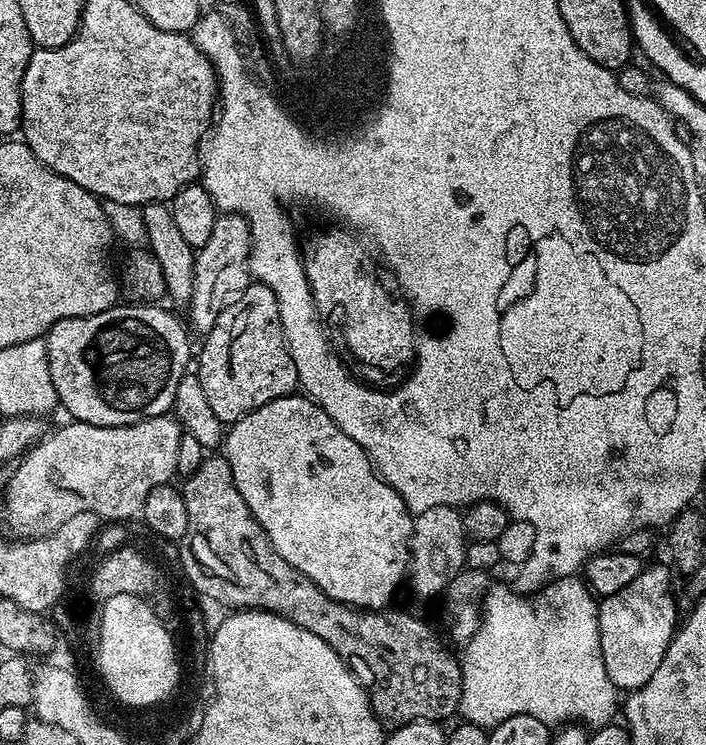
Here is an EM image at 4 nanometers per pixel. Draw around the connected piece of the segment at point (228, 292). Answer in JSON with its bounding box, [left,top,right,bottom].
[186,212,252,334]

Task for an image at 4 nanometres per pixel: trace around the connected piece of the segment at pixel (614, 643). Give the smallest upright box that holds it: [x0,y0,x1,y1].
[599,564,678,690]

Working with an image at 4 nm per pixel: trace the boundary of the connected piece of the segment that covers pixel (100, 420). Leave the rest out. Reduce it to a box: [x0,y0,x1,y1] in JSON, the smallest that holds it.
[46,302,192,428]

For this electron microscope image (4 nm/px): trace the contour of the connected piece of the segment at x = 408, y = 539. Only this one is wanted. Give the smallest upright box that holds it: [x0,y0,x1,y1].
[222,394,414,610]

